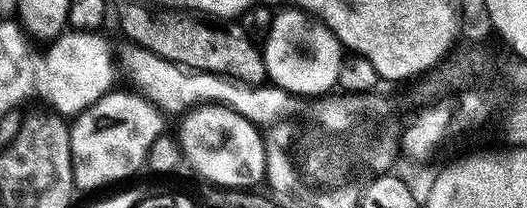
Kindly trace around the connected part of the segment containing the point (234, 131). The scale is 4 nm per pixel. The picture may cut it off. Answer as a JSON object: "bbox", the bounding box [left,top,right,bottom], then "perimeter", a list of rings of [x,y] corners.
{"bbox":[178,103,266,190],"perimeter":[[[200,103],[189,108],[179,118],[180,135],[178,142],[185,162],[192,164],[192,169],[200,177],[220,185],[224,189],[251,190],[266,177],[266,152],[260,142],[261,130],[251,125],[242,115],[225,105]]]}

